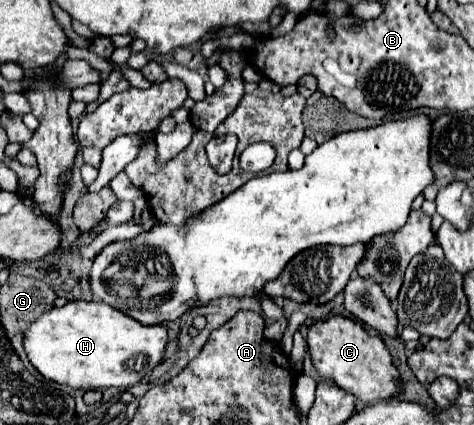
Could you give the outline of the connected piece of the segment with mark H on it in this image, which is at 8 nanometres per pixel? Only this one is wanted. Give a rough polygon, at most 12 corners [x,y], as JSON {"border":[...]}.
{"border":[[108,304],[52,308],[24,332],[42,376],[132,388],[168,328]]}

